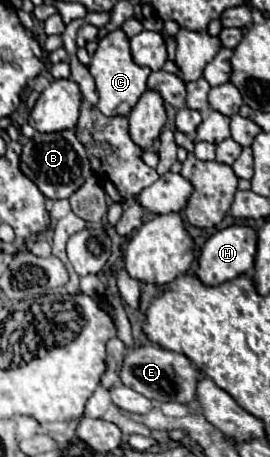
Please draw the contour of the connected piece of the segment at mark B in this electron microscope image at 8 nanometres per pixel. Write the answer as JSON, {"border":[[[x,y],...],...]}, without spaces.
{"border":[[[70,129],[58,131],[58,133],[36,133],[32,139],[26,139],[22,145],[22,153],[20,153],[20,171],[48,199],[68,199],[92,175],[86,149],[78,141],[76,133]]]}

